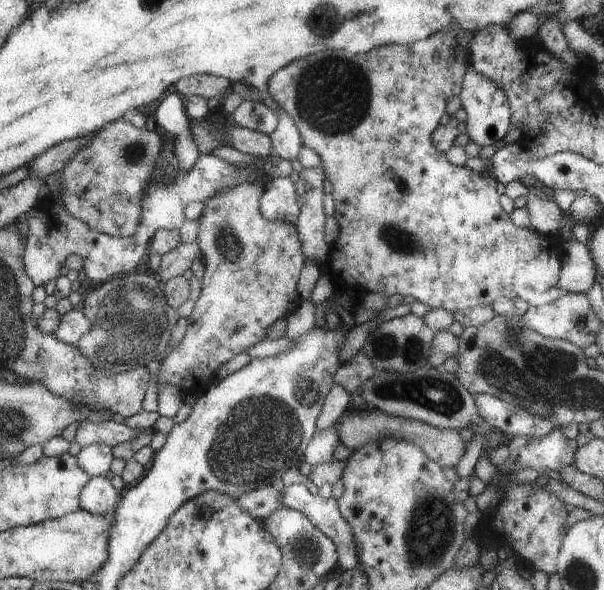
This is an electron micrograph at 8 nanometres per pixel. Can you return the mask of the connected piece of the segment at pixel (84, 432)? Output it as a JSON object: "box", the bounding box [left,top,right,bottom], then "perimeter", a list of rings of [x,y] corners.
{"box":[74,420,145,448],"perimeter":[[[86,420],[81,423],[74,441],[83,448],[91,443],[106,444],[111,448],[124,444],[131,446],[133,439],[139,436],[140,432],[145,432],[145,429],[135,430],[115,420]]]}

